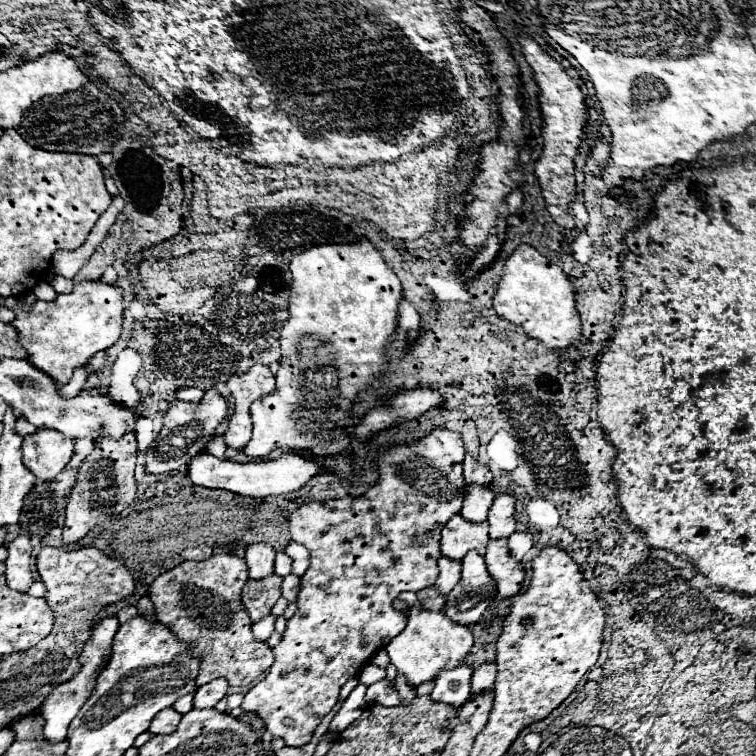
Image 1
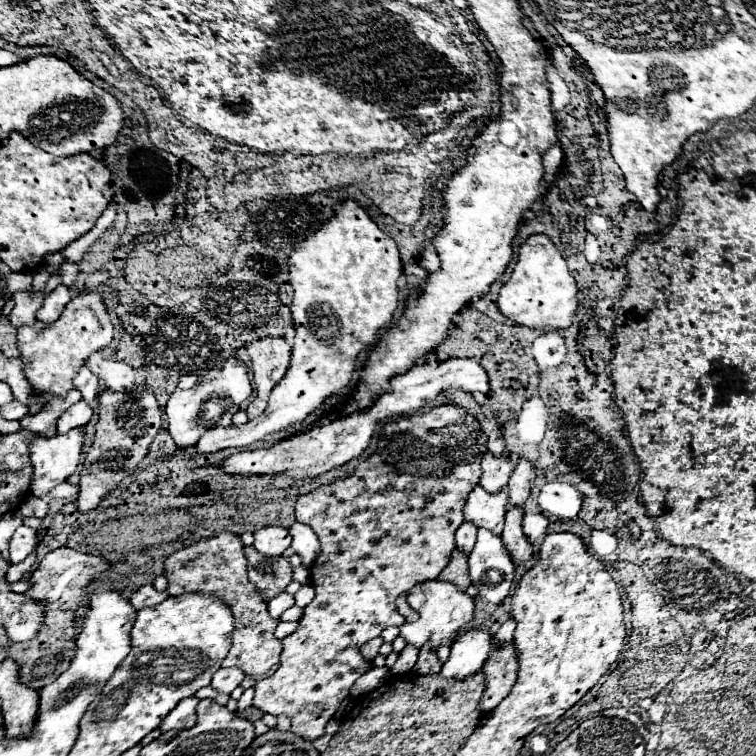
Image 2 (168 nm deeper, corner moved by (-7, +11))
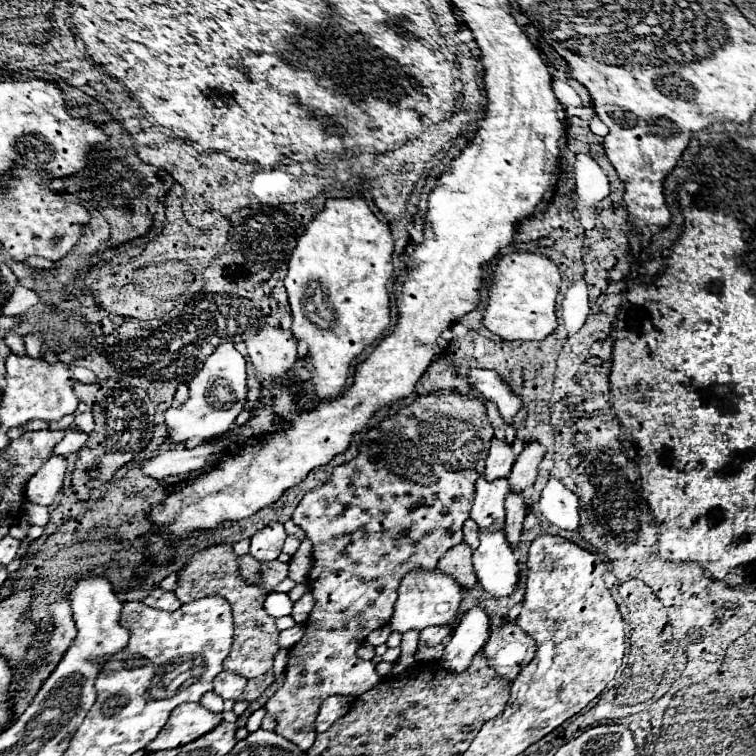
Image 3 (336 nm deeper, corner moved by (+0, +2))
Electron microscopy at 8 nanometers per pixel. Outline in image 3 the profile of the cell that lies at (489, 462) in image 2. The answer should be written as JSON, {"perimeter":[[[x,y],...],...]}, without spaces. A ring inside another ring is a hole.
{"perimeter":[[[493,440],[483,474],[485,474],[485,478],[489,478],[489,482],[497,480],[497,478],[507,478],[509,472],[511,472],[513,462],[515,462],[513,448],[509,444],[505,444],[505,442]]]}

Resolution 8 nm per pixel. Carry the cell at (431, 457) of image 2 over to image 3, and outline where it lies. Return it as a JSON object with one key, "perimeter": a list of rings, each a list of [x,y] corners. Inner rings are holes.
{"perimeter":[[[439,390],[435,394],[429,394],[429,396],[421,396],[417,398],[413,404],[405,406],[399,410],[399,414],[391,416],[391,418],[385,418],[377,428],[369,430],[367,436],[363,438],[361,446],[359,446],[359,456],[353,458],[351,462],[345,462],[343,466],[337,466],[333,468],[333,474],[329,478],[329,482],[325,482],[319,490],[315,492],[309,492],[301,498],[301,502],[297,504],[295,512],[293,512],[293,522],[297,526],[301,526],[307,534],[307,538],[313,542],[313,568],[311,568],[311,576],[317,576],[313,580],[307,582],[311,594],[315,596],[315,606],[309,614],[309,620],[305,622],[305,634],[303,638],[289,650],[287,654],[287,666],[285,666],[285,678],[283,678],[283,686],[267,700],[265,704],[265,710],[269,716],[273,716],[277,720],[277,728],[275,732],[281,734],[283,738],[287,738],[289,742],[297,744],[301,750],[309,750],[311,744],[315,742],[315,718],[317,718],[317,712],[321,708],[321,702],[329,696],[361,696],[363,692],[371,690],[379,680],[381,676],[377,674],[375,666],[371,662],[365,662],[361,658],[357,658],[357,648],[367,640],[367,636],[381,628],[381,626],[387,626],[391,622],[391,616],[393,616],[393,604],[397,600],[397,588],[399,588],[399,582],[405,574],[409,574],[409,570],[419,570],[419,568],[435,568],[439,558],[453,546],[457,546],[461,540],[463,540],[463,522],[469,518],[469,510],[471,510],[471,502],[473,502],[473,494],[475,494],[475,482],[477,478],[483,474],[485,470],[485,460],[487,460],[487,454],[489,454],[489,444],[491,444],[491,438],[493,438],[493,428],[487,420],[487,414],[485,414],[485,406],[477,400],[477,398],[467,398],[467,396],[461,396],[457,392],[449,392],[449,390]]]}

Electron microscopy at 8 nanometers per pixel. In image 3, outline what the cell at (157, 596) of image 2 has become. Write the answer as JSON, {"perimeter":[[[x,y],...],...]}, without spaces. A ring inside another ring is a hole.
{"perimeter":[[[155,588],[145,600],[143,600],[145,606],[151,606],[151,608],[159,608],[159,610],[177,610],[181,606],[181,602],[175,598],[173,592],[165,592],[161,588]]]}

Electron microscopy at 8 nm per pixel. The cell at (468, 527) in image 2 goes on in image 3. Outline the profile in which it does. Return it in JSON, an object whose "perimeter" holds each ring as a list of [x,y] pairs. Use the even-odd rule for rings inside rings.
{"perimeter":[[[467,520],[463,526],[463,542],[469,544],[473,550],[479,546],[479,528],[473,520]]]}

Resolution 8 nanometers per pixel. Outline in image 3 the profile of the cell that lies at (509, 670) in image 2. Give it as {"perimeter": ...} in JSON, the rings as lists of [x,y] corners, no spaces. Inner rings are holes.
{"perimeter":[[[501,622],[499,626],[491,628],[491,636],[483,646],[483,654],[499,678],[513,682],[521,668],[533,658],[535,642],[523,634],[515,622]]]}

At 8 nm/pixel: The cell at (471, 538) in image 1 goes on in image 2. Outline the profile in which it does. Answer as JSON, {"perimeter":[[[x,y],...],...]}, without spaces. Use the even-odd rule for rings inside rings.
{"perimeter":[[[476,487],[464,505],[464,519],[484,527],[496,535],[502,533],[504,515],[508,503],[508,489],[500,489],[500,493],[488,493],[484,487]]]}

